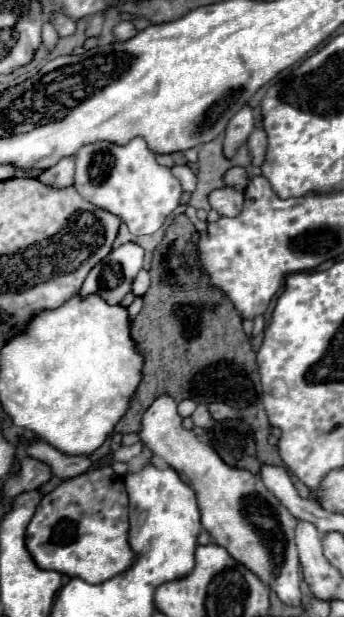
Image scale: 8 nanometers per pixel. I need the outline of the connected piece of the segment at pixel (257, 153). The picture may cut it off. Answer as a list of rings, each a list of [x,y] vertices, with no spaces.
[[[260,122],[256,124],[254,132],[250,134],[248,138],[248,152],[252,156],[252,164],[254,166],[260,166],[264,162],[264,152],[266,152],[266,134],[260,126]]]

